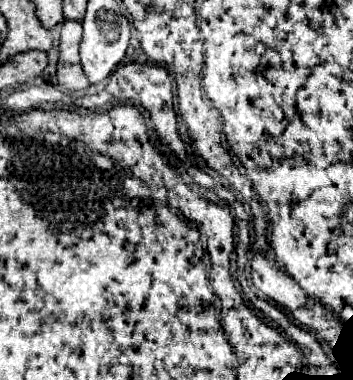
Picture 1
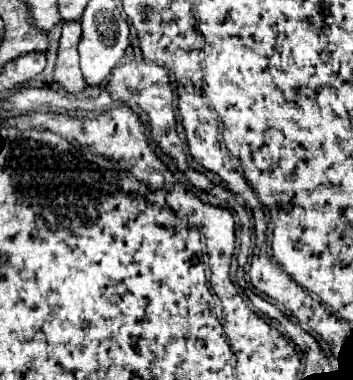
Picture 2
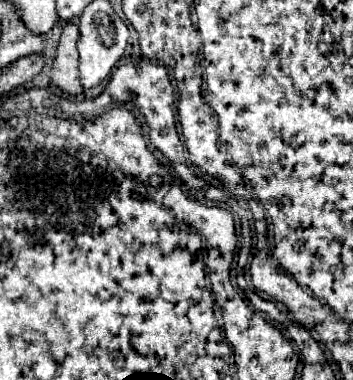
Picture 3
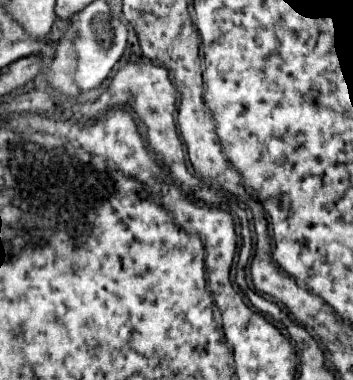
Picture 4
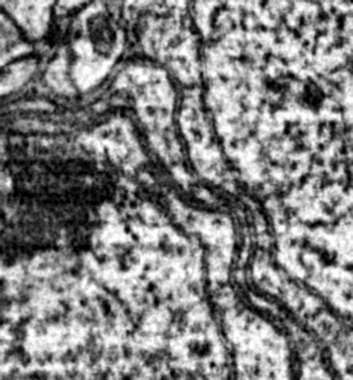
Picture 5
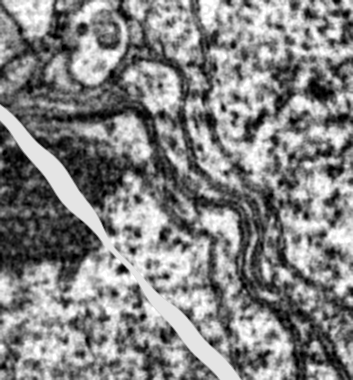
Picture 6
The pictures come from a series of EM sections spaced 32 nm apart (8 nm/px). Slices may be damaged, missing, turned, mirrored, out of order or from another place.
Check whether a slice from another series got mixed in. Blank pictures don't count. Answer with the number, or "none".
none

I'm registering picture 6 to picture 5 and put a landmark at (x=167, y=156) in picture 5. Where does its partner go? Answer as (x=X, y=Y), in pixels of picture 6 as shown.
(x=173, y=150)

